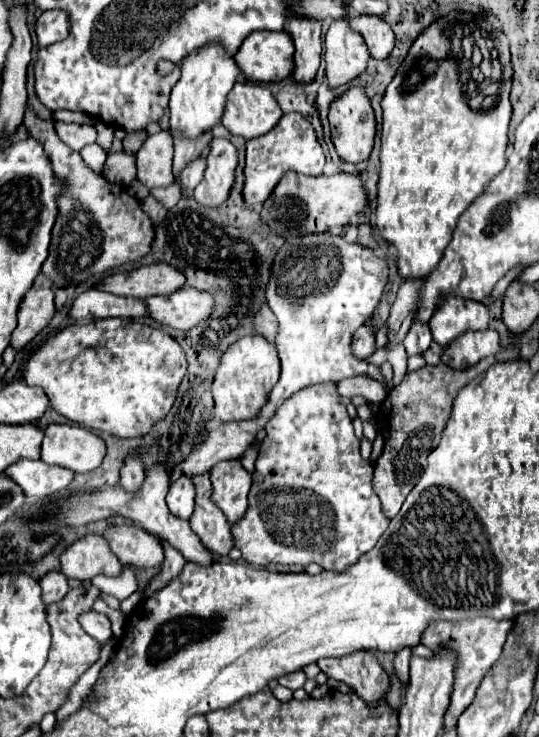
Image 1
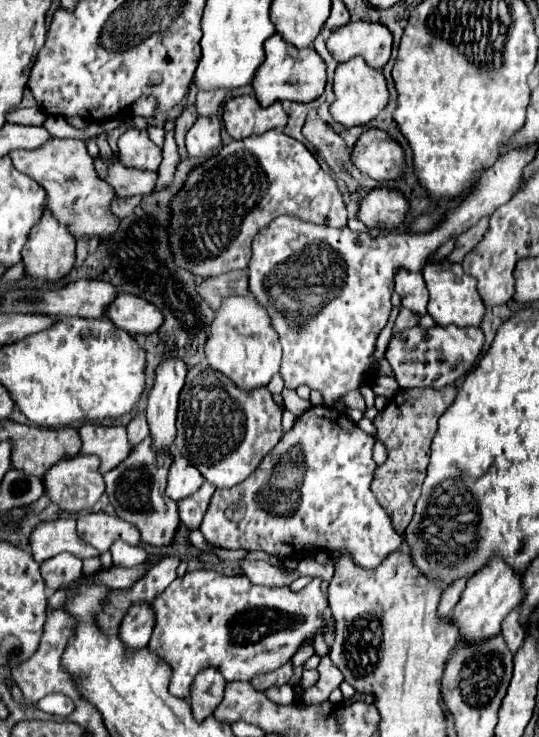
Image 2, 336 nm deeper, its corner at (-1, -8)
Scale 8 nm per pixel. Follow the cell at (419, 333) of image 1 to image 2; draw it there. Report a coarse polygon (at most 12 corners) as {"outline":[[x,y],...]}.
{"outline":[[420,272],[394,276],[402,306],[426,314],[428,288]]}

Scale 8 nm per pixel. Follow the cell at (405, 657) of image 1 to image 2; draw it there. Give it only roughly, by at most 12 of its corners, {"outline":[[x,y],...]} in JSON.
{"outline":[[458,578],[444,590],[440,616],[458,604],[468,578]]}

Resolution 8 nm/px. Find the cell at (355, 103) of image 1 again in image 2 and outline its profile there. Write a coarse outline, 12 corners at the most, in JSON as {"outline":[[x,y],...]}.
{"outline":[[376,128],[358,138],[352,162],[378,182],[406,168],[402,146]]}

